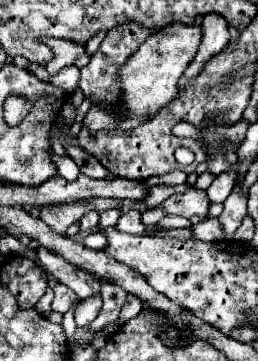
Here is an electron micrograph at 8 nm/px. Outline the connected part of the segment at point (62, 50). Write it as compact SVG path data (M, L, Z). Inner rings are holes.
M41 39L45 45L51 47L53 51L53 59L45 65L49 75L55 75L59 69L67 67L67 65L77 65L79 69L85 67L91 59L91 55L87 53L83 43L75 43L75 41L67 41L67 39Z

